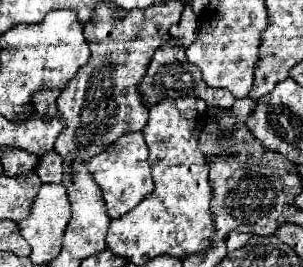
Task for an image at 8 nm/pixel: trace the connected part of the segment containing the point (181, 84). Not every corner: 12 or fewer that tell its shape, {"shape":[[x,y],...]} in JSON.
{"shape":[[159,47],[139,83],[147,109],[167,99],[201,97],[231,107],[227,89],[207,87],[187,63],[187,47]]}

